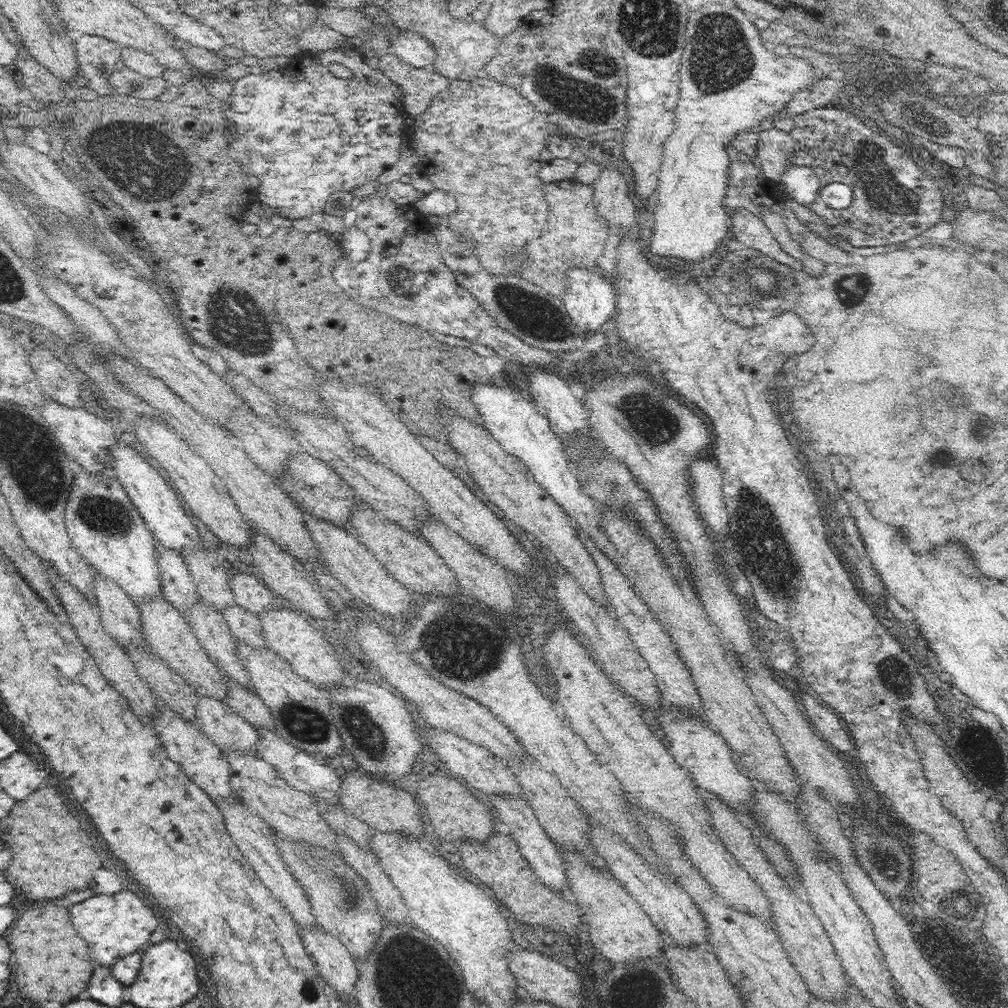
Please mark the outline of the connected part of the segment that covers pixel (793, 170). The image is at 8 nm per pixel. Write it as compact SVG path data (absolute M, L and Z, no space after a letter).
M806 165L788 166L780 182L784 183L788 196L804 206L816 201L822 190L820 180L814 174L813 168Z

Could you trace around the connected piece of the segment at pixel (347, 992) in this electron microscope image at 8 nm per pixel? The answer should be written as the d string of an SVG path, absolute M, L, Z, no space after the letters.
M319 925L300 932L306 952L312 956L312 962L316 964L316 970L322 974L340 999L357 1004L355 995L359 968L348 949L338 938L326 934Z

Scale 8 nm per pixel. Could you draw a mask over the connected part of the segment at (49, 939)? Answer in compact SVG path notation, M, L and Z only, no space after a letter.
M42 906L28 910L20 916L10 936L10 948L18 958L18 986L24 996L34 1000L70 1002L86 990L94 968L88 958L86 942L72 926L68 908Z

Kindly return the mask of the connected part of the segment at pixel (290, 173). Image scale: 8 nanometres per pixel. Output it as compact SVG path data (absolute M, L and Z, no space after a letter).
M346 47L344 51L338 51L336 49L325 51L324 53L310 53L303 55L301 58L295 58L293 57L293 61L286 65L284 69L281 70L272 70L271 72L263 72L262 74L248 74L247 76L244 76L244 78L240 78L239 80L233 81L233 91L231 93L230 98L228 101L230 104L232 104L232 107L226 108L224 110L226 120L230 120L232 123L234 123L234 126L232 127L235 129L234 133L231 134L225 134L225 135L234 135L234 138L230 140L230 150L229 154L234 158L234 160L238 160L240 164L242 164L242 168L244 168L244 172L248 172L248 174L254 174L254 176L258 176L260 179L260 182L257 186L257 195L258 198L261 200L261 202L266 202L268 204L268 207L271 209L271 216L274 218L274 220L279 217L279 219L283 220L289 220L293 221L297 218L304 218L305 216L312 216L312 214L318 214L323 213L324 205L326 202L329 201L331 198L335 198L338 195L338 192L340 190L343 190L345 193L350 192L352 189L362 186L363 184L366 184L368 182L375 183L377 182L378 176L386 170L386 168L390 168L396 161L399 159L399 155L401 152L401 142L402 139L400 136L402 136L403 127L401 126L402 122L404 122L404 117L408 115L408 112L404 110L404 105L401 101L401 92L400 89L398 89L398 86L394 85L393 81L390 81L390 79L385 78L384 74L381 72L381 70L373 70L371 69L363 60L362 53L359 53L358 51L350 51Z

